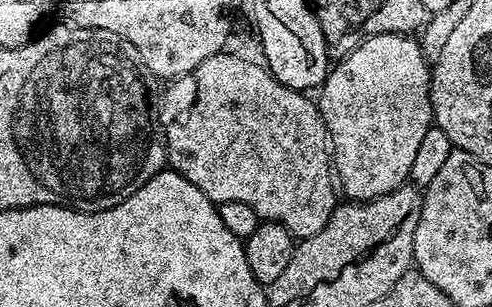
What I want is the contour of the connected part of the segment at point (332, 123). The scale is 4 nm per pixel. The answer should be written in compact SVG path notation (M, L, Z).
M379 34L364 40L360 46L330 67L325 83L319 89L319 107L325 130L331 141L331 163L339 188L350 201L374 200L394 192L409 180L411 161L419 150L423 134L433 124L433 107L429 101L430 65L421 53L421 45L412 35Z

